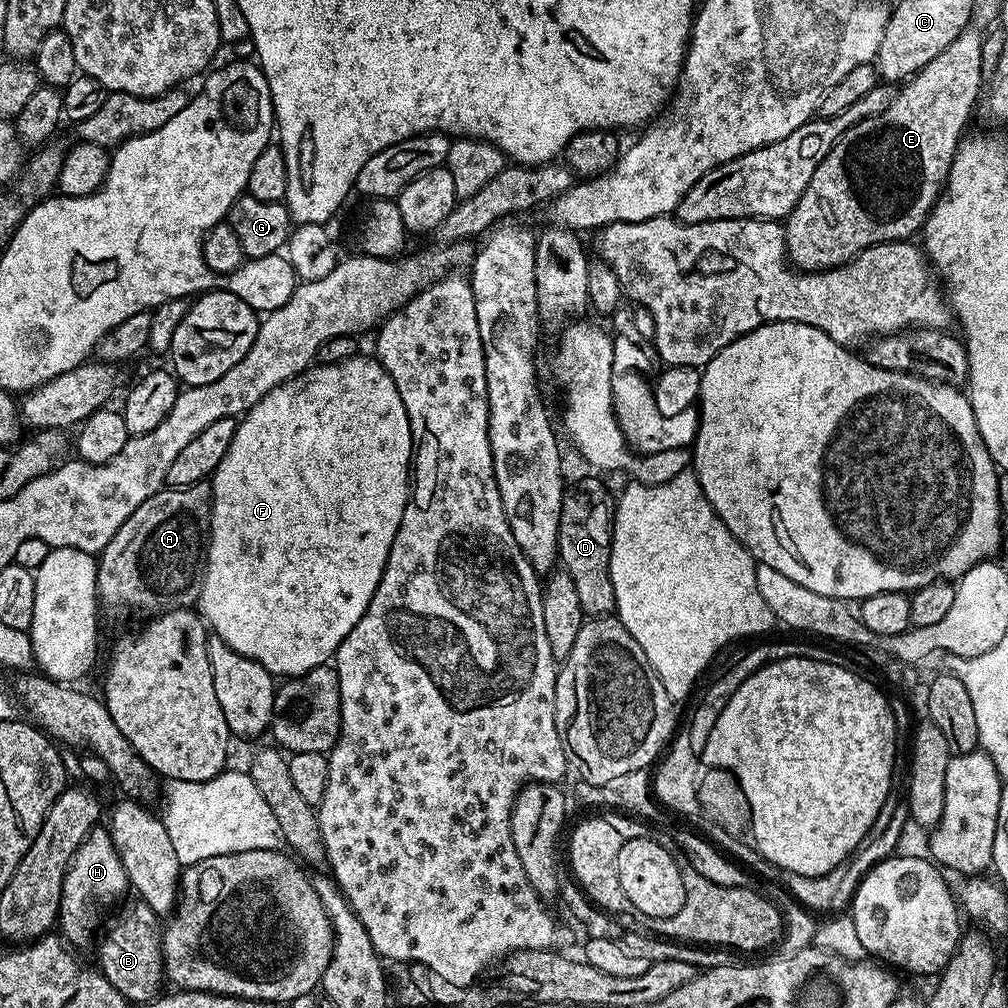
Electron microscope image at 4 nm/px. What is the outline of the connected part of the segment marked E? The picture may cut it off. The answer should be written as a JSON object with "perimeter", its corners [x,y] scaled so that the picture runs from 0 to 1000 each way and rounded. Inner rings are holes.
{"perimeter":[[[967,26],[956,28],[954,34],[950,34],[950,38],[946,42],[942,42],[942,46],[938,46],[938,50],[935,50],[935,54],[931,54],[914,71],[910,71],[890,90],[889,99],[883,101],[883,105],[875,113],[867,113],[863,117],[843,125],[843,129],[839,129],[833,135],[833,140],[825,146],[823,153],[819,153],[819,157],[815,157],[812,169],[808,169],[808,177],[804,177],[804,185],[800,185],[792,204],[788,204],[788,208],[777,219],[778,243],[782,246],[783,259],[789,265],[796,270],[818,270],[820,266],[829,266],[840,258],[846,258],[851,251],[863,244],[883,242],[886,238],[900,239],[905,236],[908,230],[910,233],[916,227],[917,220],[921,217],[921,211],[924,210],[929,199],[933,197],[937,185],[940,181],[940,171],[944,167],[944,158],[948,155],[948,148],[952,146],[954,136],[957,134],[955,131],[956,126],[960,123],[960,114],[963,113],[964,106],[967,103],[969,106],[970,100],[973,98],[974,84],[978,79],[976,52],[978,53],[977,33],[972,33]]]}

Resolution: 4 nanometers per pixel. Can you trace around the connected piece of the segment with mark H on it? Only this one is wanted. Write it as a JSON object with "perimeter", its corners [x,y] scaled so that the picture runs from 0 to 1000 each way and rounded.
{"perimeter":[[[102,819],[92,821],[81,839],[77,839],[62,875],[58,921],[63,932],[76,941],[85,939],[99,913],[99,897],[116,896],[120,892],[117,883],[126,886],[128,881],[125,859],[121,859],[121,851],[115,846],[110,824]]]}

